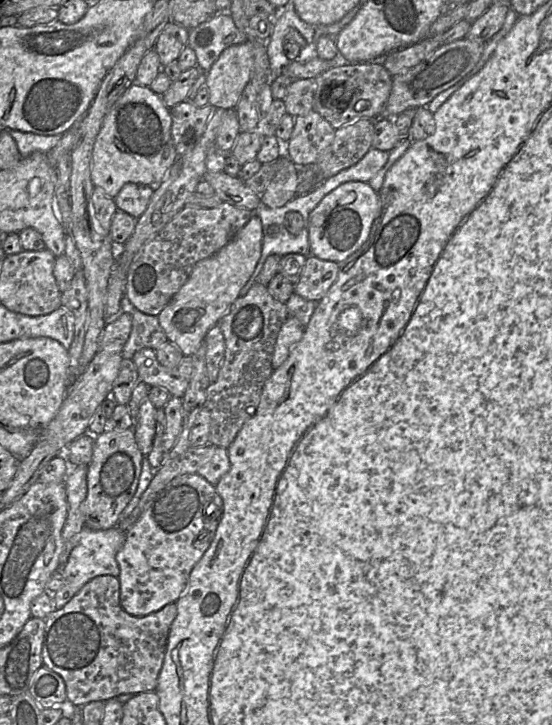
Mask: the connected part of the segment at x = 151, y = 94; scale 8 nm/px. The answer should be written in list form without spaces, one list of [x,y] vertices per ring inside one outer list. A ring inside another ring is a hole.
[[[134,82],[106,114],[96,138],[91,169],[94,186],[103,189],[113,199],[126,183],[157,189],[179,158],[171,136],[171,125],[170,108],[162,97],[150,87]]]

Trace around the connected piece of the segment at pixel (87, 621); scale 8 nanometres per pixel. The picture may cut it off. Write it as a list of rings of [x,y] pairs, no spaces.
[[[103,575],[95,577],[87,582],[62,609],[51,612],[45,619],[45,630],[41,654],[43,663],[42,666],[45,666],[57,673],[59,676],[61,676],[65,683],[67,698],[71,705],[66,704],[62,707],[66,707],[67,709],[80,709],[82,706],[92,701],[106,702],[107,700],[116,698],[122,694],[136,695],[143,692],[155,691],[167,649],[170,628],[176,615],[177,605],[176,603],[171,603],[159,611],[147,616],[131,616],[130,614],[126,613],[120,605],[120,582],[118,577]]]

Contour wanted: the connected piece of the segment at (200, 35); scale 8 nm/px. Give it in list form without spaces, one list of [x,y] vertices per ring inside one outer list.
[[[227,11],[220,12],[190,29],[188,46],[196,53],[196,67],[207,72],[224,49],[245,41],[247,41],[246,35],[236,27]]]

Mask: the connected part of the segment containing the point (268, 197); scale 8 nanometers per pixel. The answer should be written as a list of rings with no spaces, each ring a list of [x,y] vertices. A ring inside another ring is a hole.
[[[280,157],[273,162],[277,163],[277,172],[261,195],[261,203],[278,208],[297,196],[298,166],[289,157]]]

